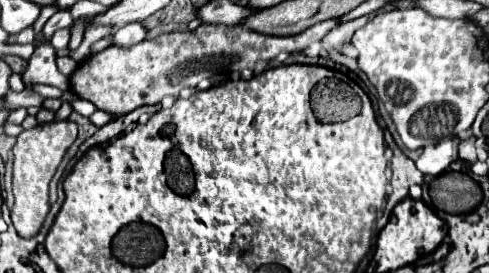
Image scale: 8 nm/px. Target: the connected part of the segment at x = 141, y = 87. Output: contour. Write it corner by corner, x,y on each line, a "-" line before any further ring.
325,20
301,34
283,38
259,34
247,26
201,24
197,30
167,32
133,46
109,46
97,54
91,54
75,68
69,78
69,86
79,98
93,102
97,110
103,110
113,118
121,118
139,106
159,104
165,96
177,98
183,88
199,86
201,82
195,82
197,70
205,78
211,78
211,74
225,74
231,78
243,68
253,70
259,60
267,62
281,52
291,54
305,50
313,42
319,42
337,24
337,20

